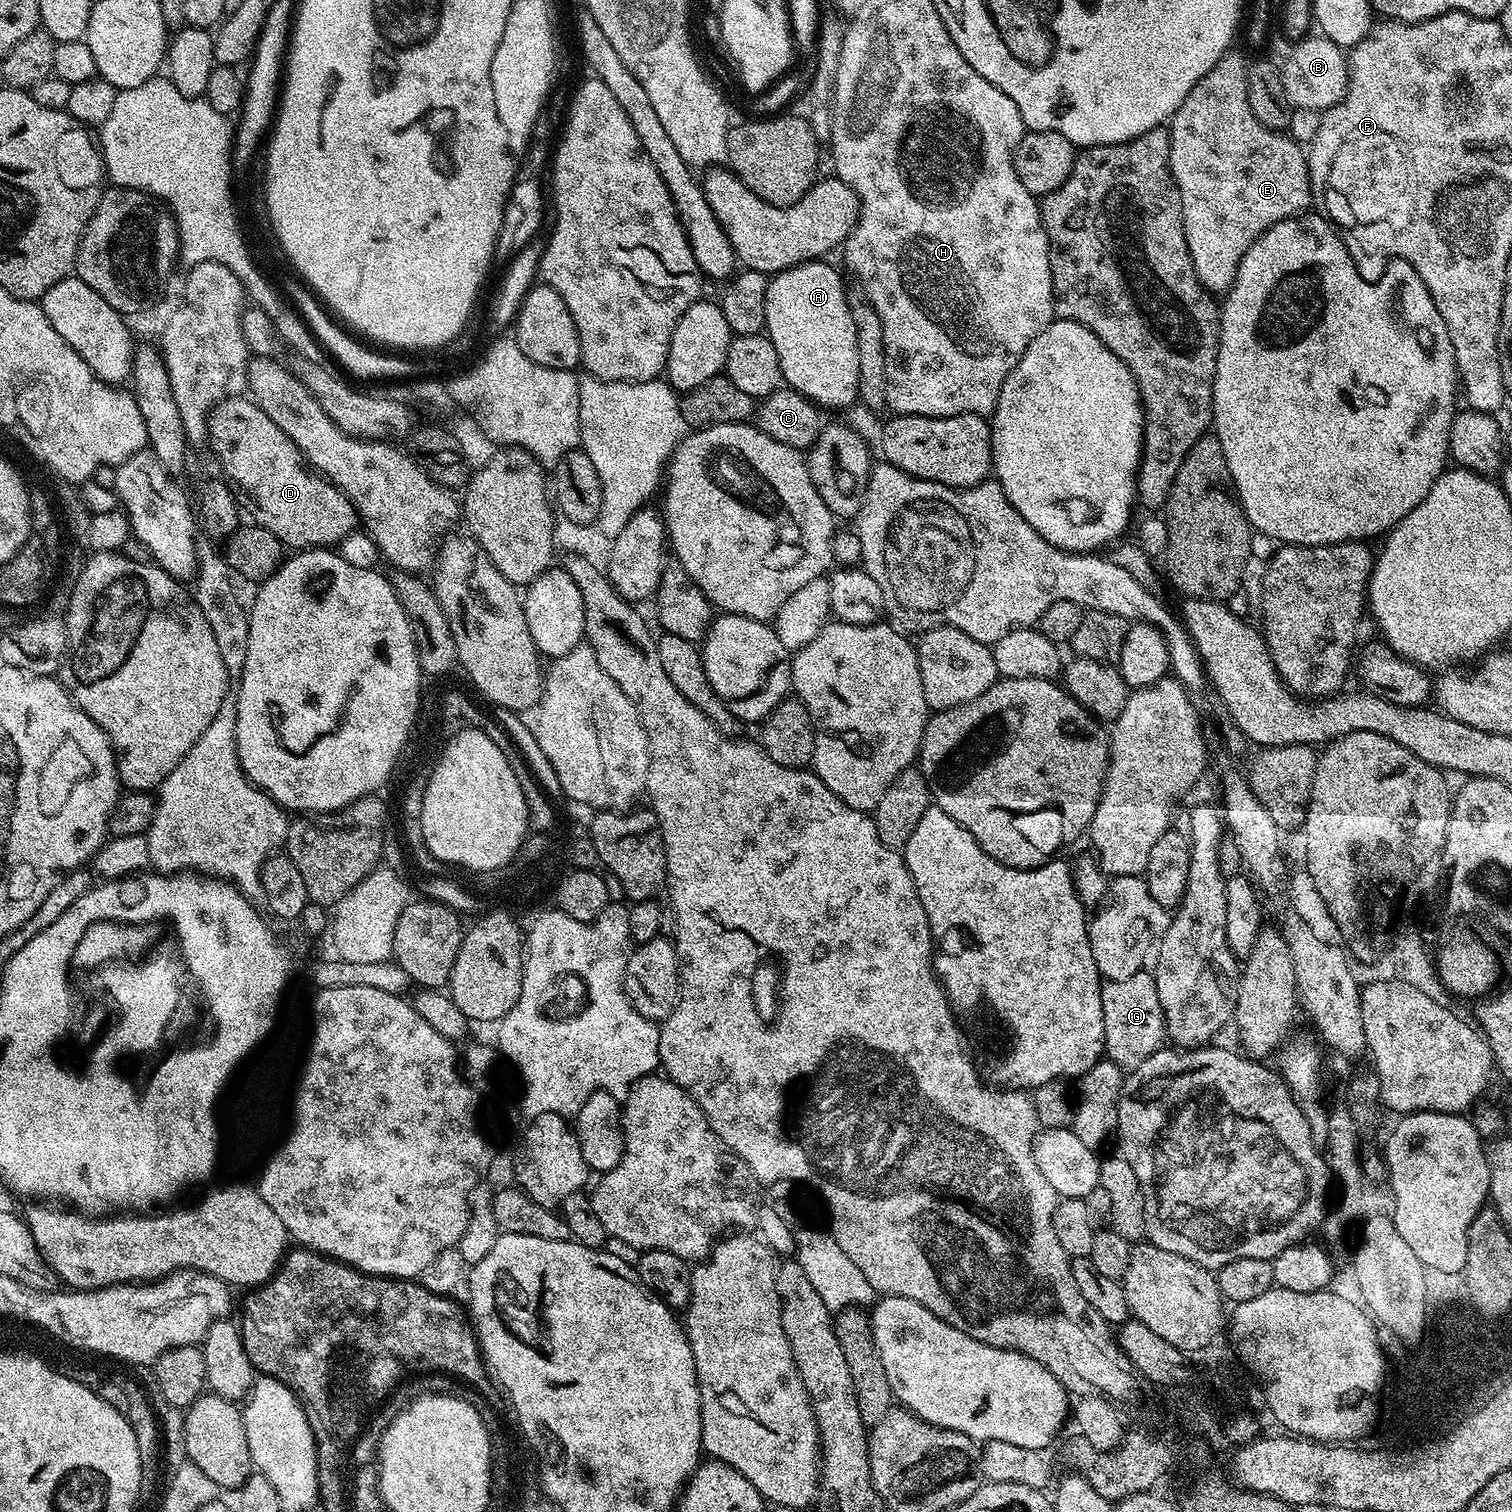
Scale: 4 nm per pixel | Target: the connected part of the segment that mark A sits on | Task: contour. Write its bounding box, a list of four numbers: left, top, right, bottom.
[764,260,858,409]

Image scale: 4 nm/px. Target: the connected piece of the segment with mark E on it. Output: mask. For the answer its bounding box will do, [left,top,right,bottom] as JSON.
[1168,50,1313,294]

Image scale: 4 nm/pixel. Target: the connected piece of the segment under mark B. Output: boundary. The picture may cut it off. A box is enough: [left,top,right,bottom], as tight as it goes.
[1279,34,1348,113]

